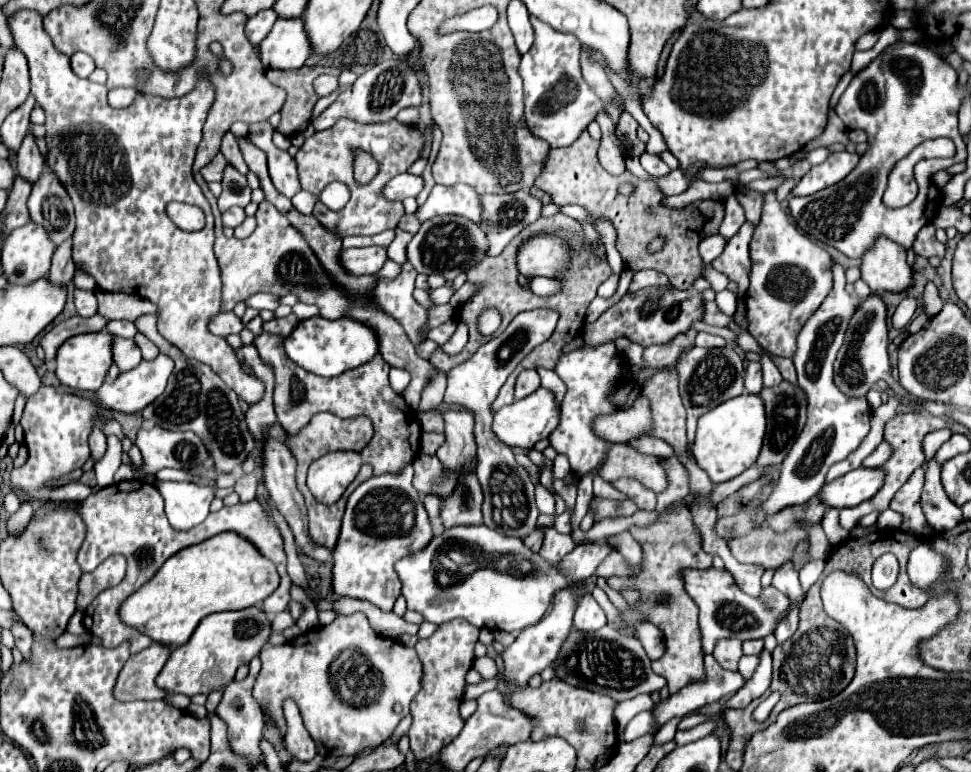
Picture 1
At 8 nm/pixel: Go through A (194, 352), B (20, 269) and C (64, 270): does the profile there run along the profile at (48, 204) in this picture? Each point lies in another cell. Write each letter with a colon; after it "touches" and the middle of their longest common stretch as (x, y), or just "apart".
A: touches (67, 194)
B: touches (46, 231)
C: touches (64, 240)

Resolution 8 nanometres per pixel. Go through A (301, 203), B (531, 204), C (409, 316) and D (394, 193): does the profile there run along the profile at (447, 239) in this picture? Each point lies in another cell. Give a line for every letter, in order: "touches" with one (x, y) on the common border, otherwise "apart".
A: apart
B: touches (487, 237)
C: touches (413, 266)
D: apart

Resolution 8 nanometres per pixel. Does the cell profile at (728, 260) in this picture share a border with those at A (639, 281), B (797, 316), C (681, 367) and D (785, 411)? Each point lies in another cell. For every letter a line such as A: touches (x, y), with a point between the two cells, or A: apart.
A: apart
B: touches (749, 260)
C: apart
D: apart

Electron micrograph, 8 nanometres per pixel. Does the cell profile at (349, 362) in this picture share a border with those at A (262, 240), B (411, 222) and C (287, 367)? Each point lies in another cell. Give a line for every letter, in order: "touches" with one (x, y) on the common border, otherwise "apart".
A: touches (331, 318)
B: apart
C: touches (318, 374)

